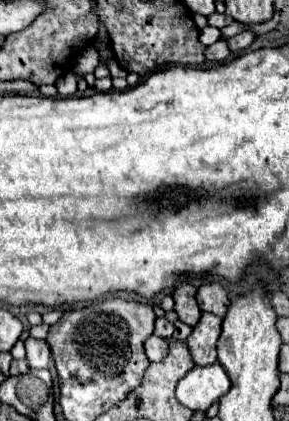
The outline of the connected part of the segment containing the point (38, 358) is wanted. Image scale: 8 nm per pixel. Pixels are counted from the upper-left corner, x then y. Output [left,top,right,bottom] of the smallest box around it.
[25,338,51,368]

